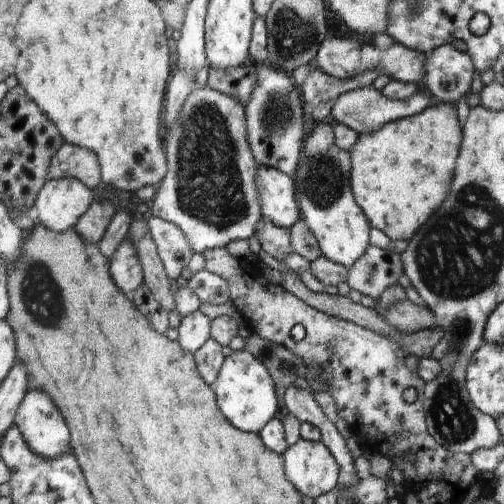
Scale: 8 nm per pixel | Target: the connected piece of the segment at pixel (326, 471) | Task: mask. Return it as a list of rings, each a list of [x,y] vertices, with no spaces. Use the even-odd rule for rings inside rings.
[[[300,438],[281,456],[285,461],[287,480],[304,496],[316,500],[331,492],[340,480],[342,470],[335,456],[321,441]]]

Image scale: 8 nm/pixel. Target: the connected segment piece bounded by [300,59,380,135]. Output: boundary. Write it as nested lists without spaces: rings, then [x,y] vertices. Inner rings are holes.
[[[315,60],[310,62],[310,74],[303,86],[304,104],[304,121],[308,129],[304,133],[310,135],[319,122],[330,120],[331,109],[334,102],[346,93],[361,87],[371,86],[380,76],[376,71],[365,71],[359,76],[352,76],[348,79],[340,79],[326,75],[324,72],[318,71],[315,66]]]

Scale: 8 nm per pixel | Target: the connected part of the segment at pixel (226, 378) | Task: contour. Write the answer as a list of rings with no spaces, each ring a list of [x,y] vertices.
[[[236,351],[225,358],[212,388],[223,416],[240,431],[259,434],[271,423],[278,410],[274,382],[266,366],[258,362],[250,352]]]

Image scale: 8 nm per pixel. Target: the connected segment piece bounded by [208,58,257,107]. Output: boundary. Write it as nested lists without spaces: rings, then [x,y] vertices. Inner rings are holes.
[[[251,58],[247,64],[236,69],[227,69],[220,71],[219,69],[209,68],[209,88],[216,89],[218,92],[223,93],[225,96],[230,96],[233,100],[242,102],[243,106],[247,106],[251,100],[254,88],[257,86],[257,68],[256,63]]]

